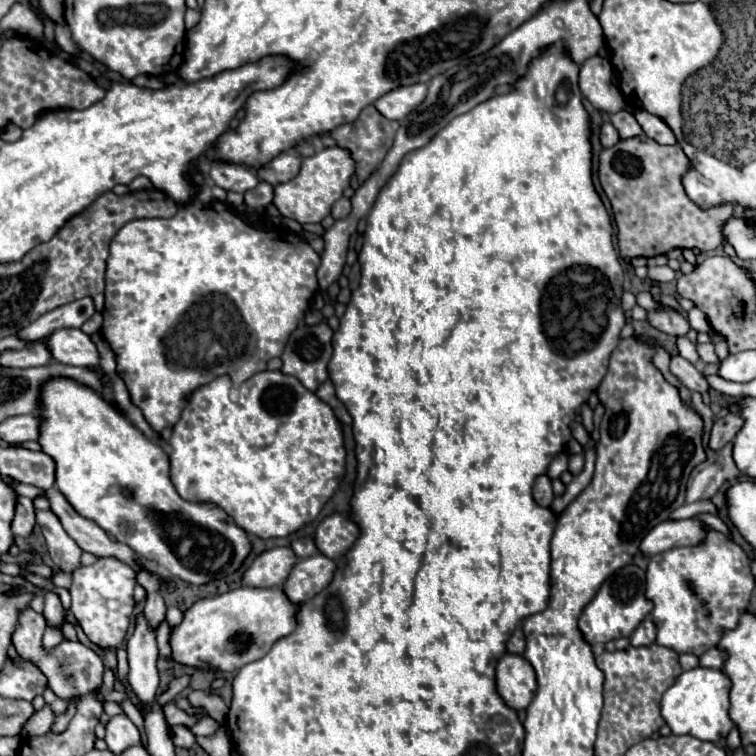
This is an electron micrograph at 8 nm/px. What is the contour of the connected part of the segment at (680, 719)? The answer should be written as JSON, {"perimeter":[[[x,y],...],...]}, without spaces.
{"perimeter":[[[696,666],[688,672],[682,672],[674,686],[670,686],[662,696],[662,718],[670,726],[672,734],[682,736],[690,734],[698,740],[718,742],[728,736],[730,728],[734,726],[728,718],[728,694],[730,694],[732,682],[722,670]]]}

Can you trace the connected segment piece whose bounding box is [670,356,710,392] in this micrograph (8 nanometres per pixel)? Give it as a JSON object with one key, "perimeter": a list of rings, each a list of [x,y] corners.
{"perimeter":[[[672,356],[670,360],[670,374],[678,378],[678,382],[682,386],[686,386],[688,390],[696,390],[696,392],[708,392],[708,382],[702,376],[702,372],[698,372],[688,360],[684,360],[682,356]]]}

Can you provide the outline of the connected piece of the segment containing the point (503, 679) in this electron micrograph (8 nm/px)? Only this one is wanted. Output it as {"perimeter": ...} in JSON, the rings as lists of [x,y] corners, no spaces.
{"perimeter":[[[504,654],[496,666],[498,694],[514,710],[524,710],[536,694],[536,672],[520,654]]]}

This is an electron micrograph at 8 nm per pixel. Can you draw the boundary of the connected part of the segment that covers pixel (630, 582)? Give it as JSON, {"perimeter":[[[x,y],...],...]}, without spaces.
{"perimeter":[[[628,564],[614,572],[592,598],[592,602],[584,608],[580,616],[580,630],[588,642],[606,642],[612,638],[628,636],[652,610],[652,602],[646,598],[646,574],[636,564]]]}

